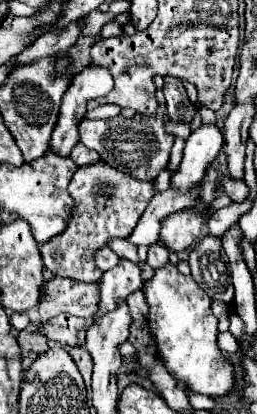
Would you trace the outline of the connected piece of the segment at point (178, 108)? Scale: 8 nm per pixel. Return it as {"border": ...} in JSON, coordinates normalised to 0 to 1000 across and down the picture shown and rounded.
{"border":[[[642,186],[642,244],[650,244],[650,278],[681,297],[743,297],[767,258],[728,239],[720,210],[689,186]]]}

